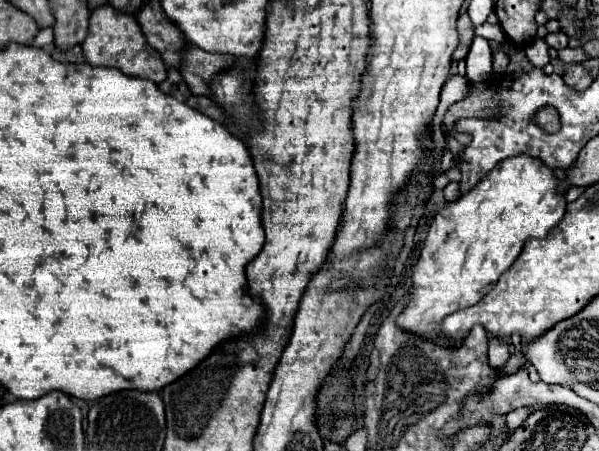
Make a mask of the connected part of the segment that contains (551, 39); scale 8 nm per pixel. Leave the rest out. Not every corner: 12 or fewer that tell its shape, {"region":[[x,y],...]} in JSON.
{"region":[[562,32],[546,34],[544,42],[554,50],[566,48],[568,38]]}

